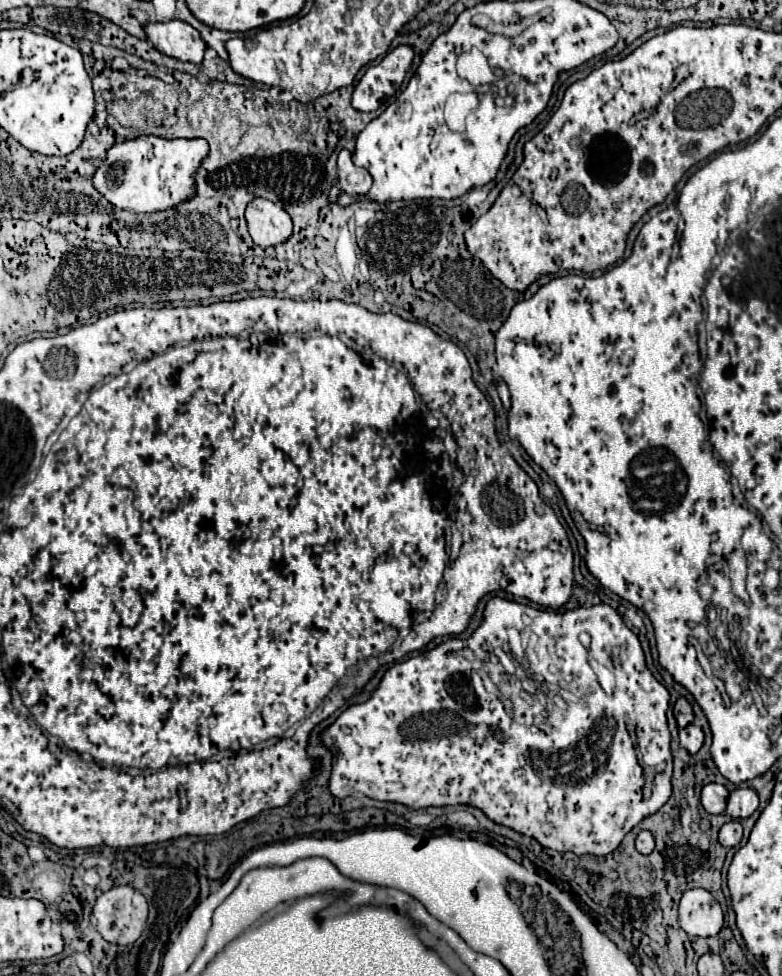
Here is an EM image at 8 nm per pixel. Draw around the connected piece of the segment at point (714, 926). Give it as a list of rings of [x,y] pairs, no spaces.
[[[703,888],[687,890],[679,902],[679,924],[689,936],[717,936],[723,926],[721,906]]]

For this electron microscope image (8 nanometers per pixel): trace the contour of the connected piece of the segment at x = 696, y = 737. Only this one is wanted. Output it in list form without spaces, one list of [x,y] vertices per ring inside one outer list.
[[[689,724],[689,726],[679,730],[679,740],[681,740],[681,746],[689,754],[695,754],[701,748],[701,744],[703,744],[703,730],[693,726],[693,724]]]

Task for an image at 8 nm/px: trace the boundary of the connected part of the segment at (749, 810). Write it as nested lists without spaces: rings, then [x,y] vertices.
[[[735,788],[727,798],[727,814],[731,818],[749,818],[759,808],[759,796],[753,788]]]

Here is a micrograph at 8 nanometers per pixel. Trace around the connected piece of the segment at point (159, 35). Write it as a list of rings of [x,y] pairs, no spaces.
[[[169,20],[163,24],[147,24],[145,26],[147,40],[153,46],[177,60],[201,64],[207,44],[201,40],[201,34],[181,20]]]

